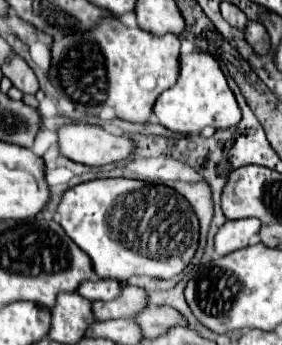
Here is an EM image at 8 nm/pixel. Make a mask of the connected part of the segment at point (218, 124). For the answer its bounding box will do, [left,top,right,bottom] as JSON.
[154,53,242,135]

